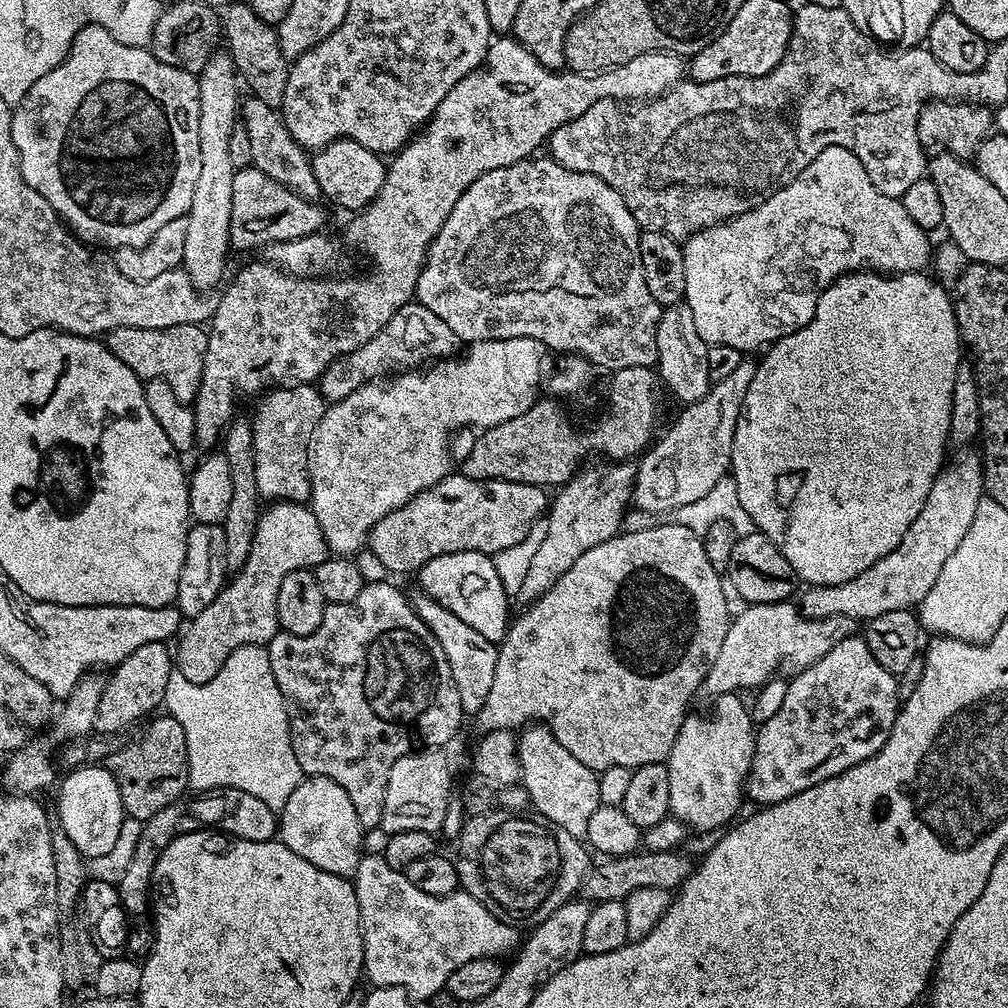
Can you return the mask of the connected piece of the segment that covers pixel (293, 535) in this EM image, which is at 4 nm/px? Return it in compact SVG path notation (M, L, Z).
M290 500L269 503L260 513L250 554L240 571L225 583L218 598L202 614L183 625L175 641L176 648L174 644L174 671L182 674L186 682L205 684L234 650L251 644L269 644L280 631L278 589L282 587L282 578L294 570L315 570L329 556L318 518L314 518L307 503Z

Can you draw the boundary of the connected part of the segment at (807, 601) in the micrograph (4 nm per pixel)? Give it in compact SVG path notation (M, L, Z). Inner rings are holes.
M972 450L957 451L960 453L956 460L949 459L941 468L934 478L934 486L930 486L930 494L926 494L926 506L922 506L918 518L910 522L906 538L902 538L886 558L878 558L870 570L862 570L862 574L850 578L850 582L809 587L808 593L799 597L800 612L809 620L845 616L857 622L867 622L878 614L886 614L886 610L919 606L926 594L930 594L930 586L934 586L938 574L942 574L946 558L950 558L950 554L958 550L962 538L966 538L966 530L970 530L970 522L974 522L974 510L978 510L978 502L986 496L984 461L975 451L968 451Z

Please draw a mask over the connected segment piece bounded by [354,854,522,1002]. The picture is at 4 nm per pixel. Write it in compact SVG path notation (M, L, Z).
M361 855L360 864L356 868L354 883L356 886L356 896L359 898L358 914L360 915L360 929L362 930L362 942L364 943L364 970L363 975L369 980L372 988L400 988L403 992L408 993L413 1000L417 1002L427 1001L434 993L445 991L450 974L454 974L454 970L458 970L458 966L463 966L466 962L470 962L474 958L504 958L507 952L515 953L518 945L521 943L522 936L519 936L517 929L513 925L508 924L504 920L499 920L494 914L490 914L490 910L486 910L483 900L474 898L470 893L463 890L457 890L448 896L435 896L434 894L426 894L423 890L418 890L416 886L407 885L406 892L400 896L401 904L384 904L392 896L392 880L400 880L402 872L398 869L392 869L384 861L383 855L368 856Z

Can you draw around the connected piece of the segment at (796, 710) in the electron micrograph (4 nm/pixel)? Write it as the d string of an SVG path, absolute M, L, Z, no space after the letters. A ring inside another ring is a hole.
M853 634L842 638L830 650L826 650L826 654L822 654L822 658L818 658L818 662L814 662L809 668L800 670L788 680L788 689L782 707L774 713L774 718L770 718L766 723L759 725L756 733L752 768L748 772L746 781L747 799L753 800L756 806L777 804L794 794L802 794L802 790L810 790L810 786L818 786L818 782L826 782L826 778L834 778L838 774L850 770L850 766L858 766L858 762L870 758L878 750L882 750L882 746L888 741L888 735L892 733L892 727L900 712L901 703L897 677L890 670L886 670L886 666L881 666L878 658L874 658L874 654L870 654L870 646L866 646L863 635Z

